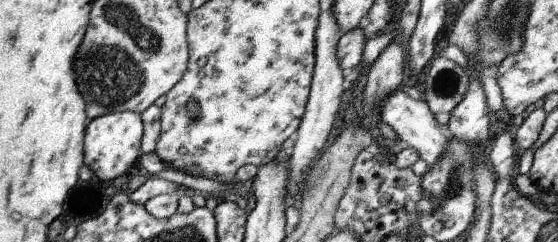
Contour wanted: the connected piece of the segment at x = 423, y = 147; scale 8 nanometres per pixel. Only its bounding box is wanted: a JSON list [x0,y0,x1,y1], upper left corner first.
[380,86,450,167]

